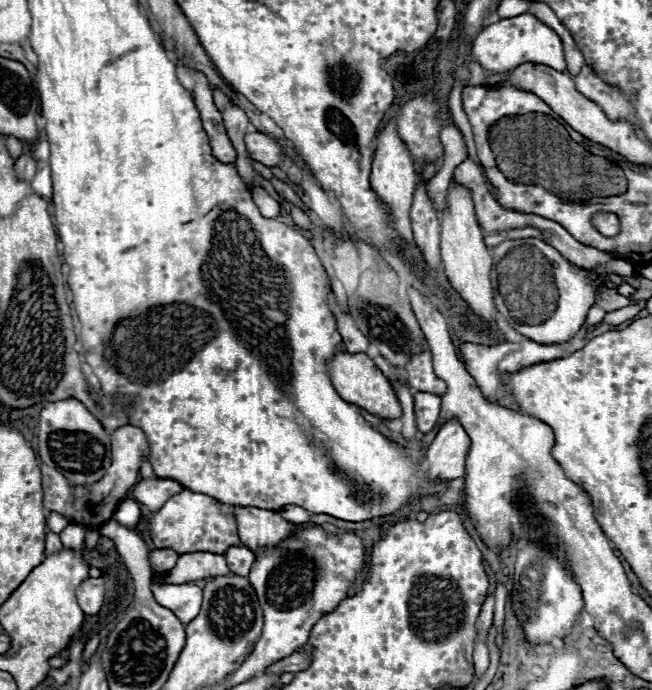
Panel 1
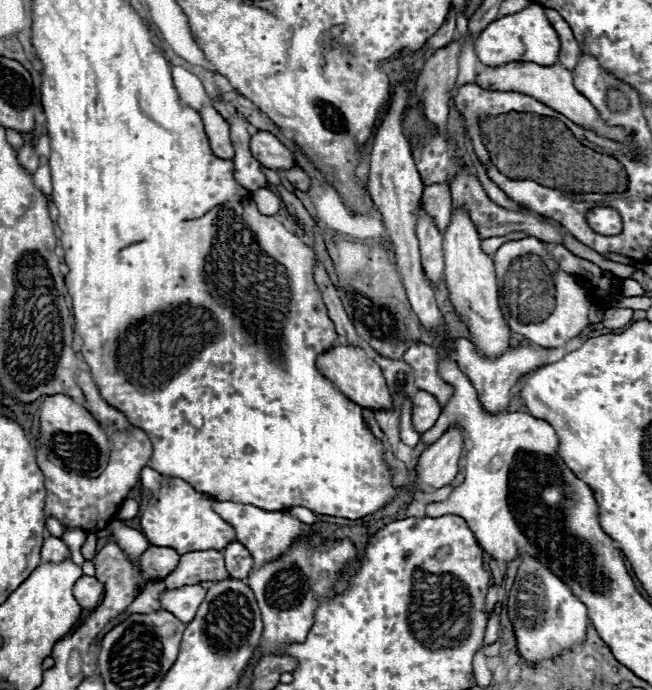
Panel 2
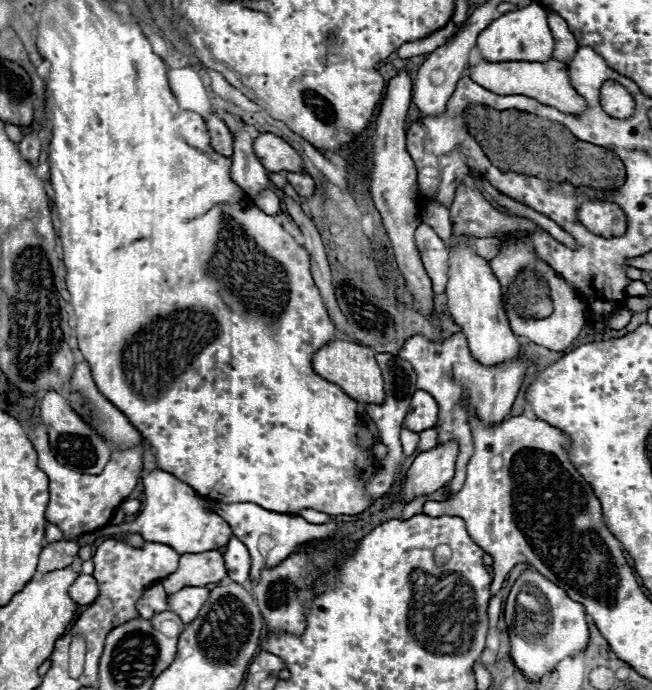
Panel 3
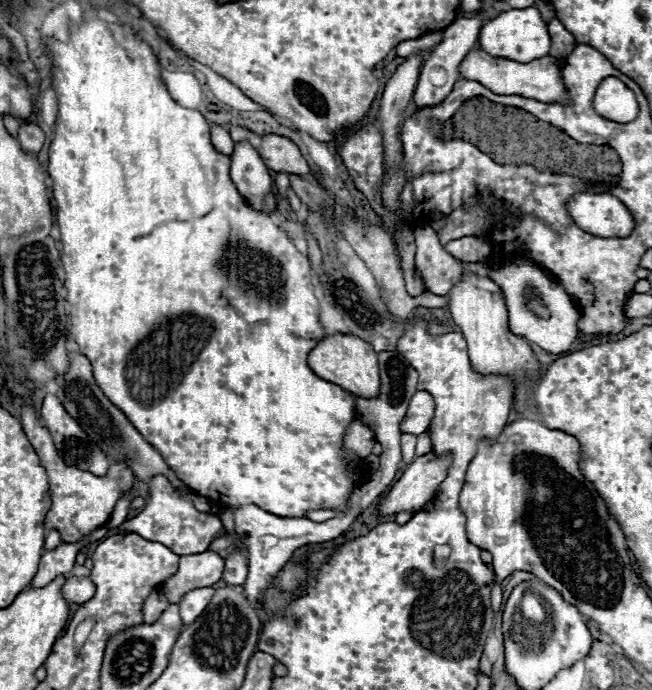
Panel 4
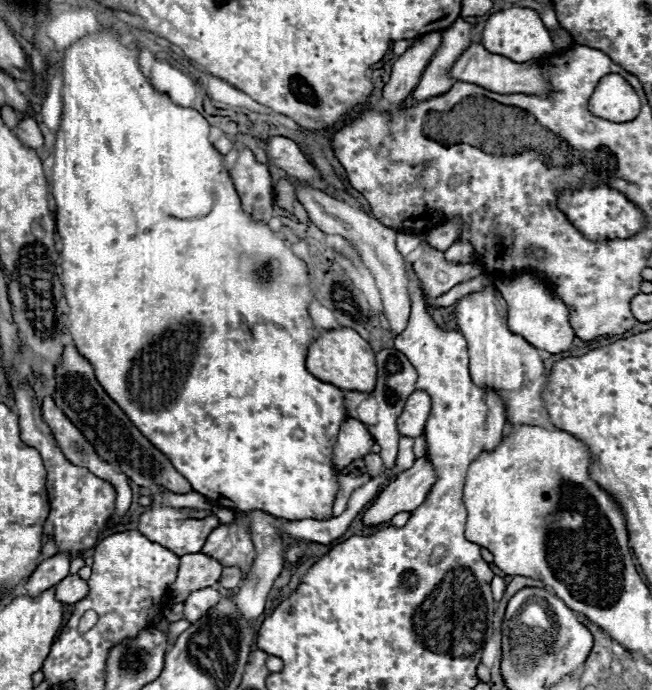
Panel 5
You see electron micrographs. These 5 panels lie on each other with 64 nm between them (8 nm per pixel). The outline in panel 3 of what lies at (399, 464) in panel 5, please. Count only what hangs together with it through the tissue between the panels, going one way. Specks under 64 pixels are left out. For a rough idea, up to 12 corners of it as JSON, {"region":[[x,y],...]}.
{"region":[[404,428],[400,440],[406,454],[418,446],[418,434]]}

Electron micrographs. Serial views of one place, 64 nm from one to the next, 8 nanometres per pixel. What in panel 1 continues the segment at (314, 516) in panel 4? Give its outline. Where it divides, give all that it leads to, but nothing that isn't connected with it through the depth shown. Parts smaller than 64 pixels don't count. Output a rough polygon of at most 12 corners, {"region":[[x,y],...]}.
{"region":[[286,505],[281,516],[293,523],[311,521],[311,514],[296,505]]}

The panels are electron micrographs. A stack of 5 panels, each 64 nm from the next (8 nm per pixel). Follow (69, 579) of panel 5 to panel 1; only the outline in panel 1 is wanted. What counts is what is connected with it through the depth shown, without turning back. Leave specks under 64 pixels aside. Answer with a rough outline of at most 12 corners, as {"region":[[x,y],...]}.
{"region":[[88,578],[78,588],[78,604],[90,616],[102,610],[104,578]]}

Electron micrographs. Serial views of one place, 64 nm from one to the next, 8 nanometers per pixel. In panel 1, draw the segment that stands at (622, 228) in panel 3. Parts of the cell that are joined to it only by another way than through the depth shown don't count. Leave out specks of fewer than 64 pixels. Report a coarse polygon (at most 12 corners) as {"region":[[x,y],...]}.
{"region":[[614,214],[594,216],[594,228],[616,236],[620,222]]}

